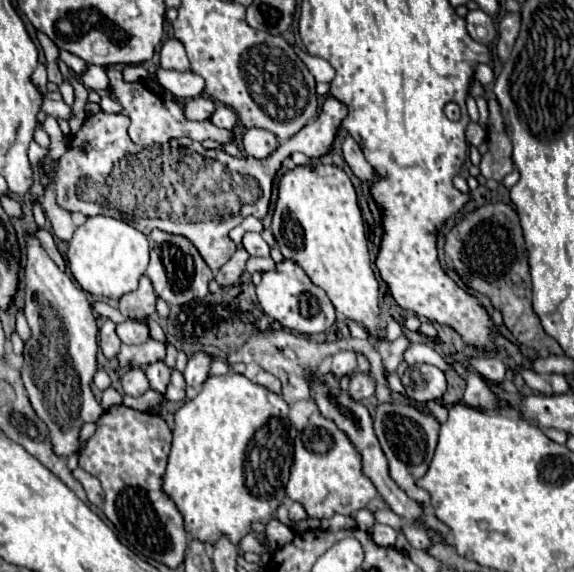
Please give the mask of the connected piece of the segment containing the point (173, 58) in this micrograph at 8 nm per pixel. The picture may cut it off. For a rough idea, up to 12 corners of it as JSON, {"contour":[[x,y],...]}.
{"contour":[[176,38],[162,44],[160,68],[190,72],[184,46]]}

